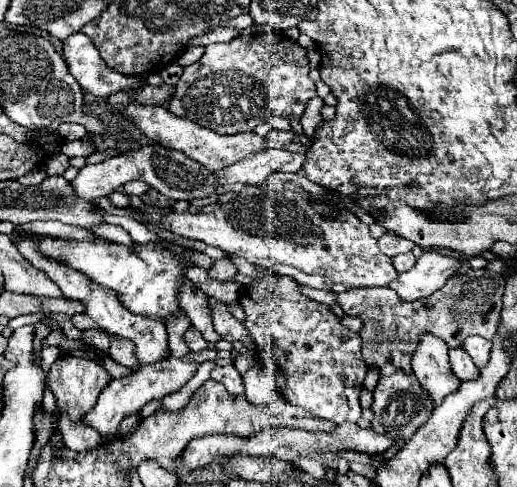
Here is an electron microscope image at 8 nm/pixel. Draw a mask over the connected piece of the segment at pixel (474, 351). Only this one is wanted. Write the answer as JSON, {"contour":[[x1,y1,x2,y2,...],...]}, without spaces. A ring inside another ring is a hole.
{"contour":[[469,336,461,343,461,347,469,353,469,357,473,359,473,363,479,369,487,365,487,361,490,359,491,341,487,341,480,336]]}

